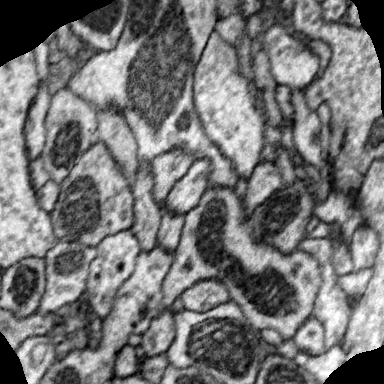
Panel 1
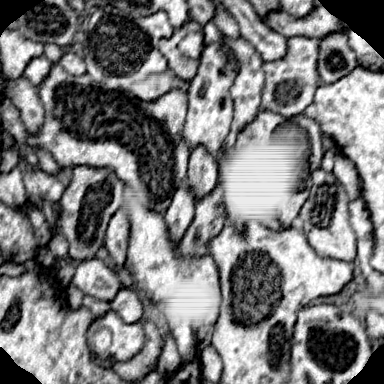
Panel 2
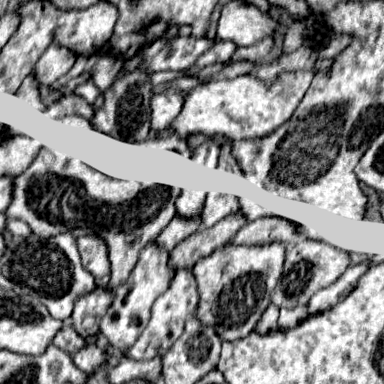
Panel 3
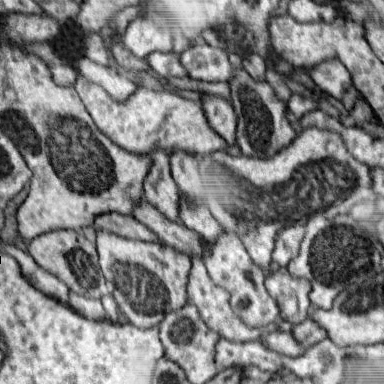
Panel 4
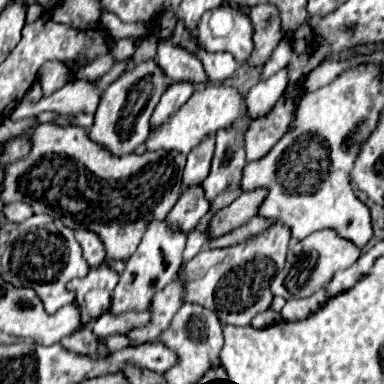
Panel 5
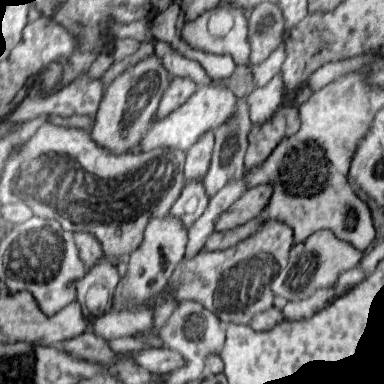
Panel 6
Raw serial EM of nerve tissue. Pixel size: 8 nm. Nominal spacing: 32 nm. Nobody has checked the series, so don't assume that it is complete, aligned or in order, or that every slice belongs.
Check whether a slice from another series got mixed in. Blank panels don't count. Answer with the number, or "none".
none

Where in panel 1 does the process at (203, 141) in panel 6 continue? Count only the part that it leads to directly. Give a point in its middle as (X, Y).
(186, 192)

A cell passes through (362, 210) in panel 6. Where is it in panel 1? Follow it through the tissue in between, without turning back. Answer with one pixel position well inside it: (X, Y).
(148, 77)

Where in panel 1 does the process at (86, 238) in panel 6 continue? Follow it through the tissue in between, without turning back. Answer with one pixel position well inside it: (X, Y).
(205, 294)

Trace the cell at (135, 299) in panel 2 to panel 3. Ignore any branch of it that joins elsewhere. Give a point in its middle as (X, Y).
(221, 53)

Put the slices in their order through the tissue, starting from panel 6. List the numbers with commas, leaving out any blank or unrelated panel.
6, 5, 2, 4, 3, 1

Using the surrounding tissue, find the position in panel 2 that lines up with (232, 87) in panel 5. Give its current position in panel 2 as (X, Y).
(152, 297)

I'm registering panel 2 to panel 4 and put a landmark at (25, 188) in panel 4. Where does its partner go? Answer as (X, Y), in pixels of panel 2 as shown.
(313, 304)

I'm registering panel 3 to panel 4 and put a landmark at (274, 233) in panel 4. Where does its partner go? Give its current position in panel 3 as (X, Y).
(105, 244)

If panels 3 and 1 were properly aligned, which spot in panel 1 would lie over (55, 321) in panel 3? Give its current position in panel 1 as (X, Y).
(170, 369)

